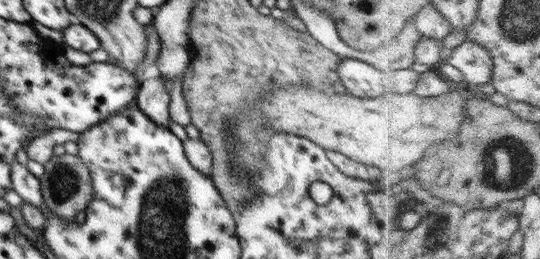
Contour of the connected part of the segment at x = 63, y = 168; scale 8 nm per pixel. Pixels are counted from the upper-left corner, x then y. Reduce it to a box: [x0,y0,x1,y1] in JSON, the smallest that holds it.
[39,154,93,222]

